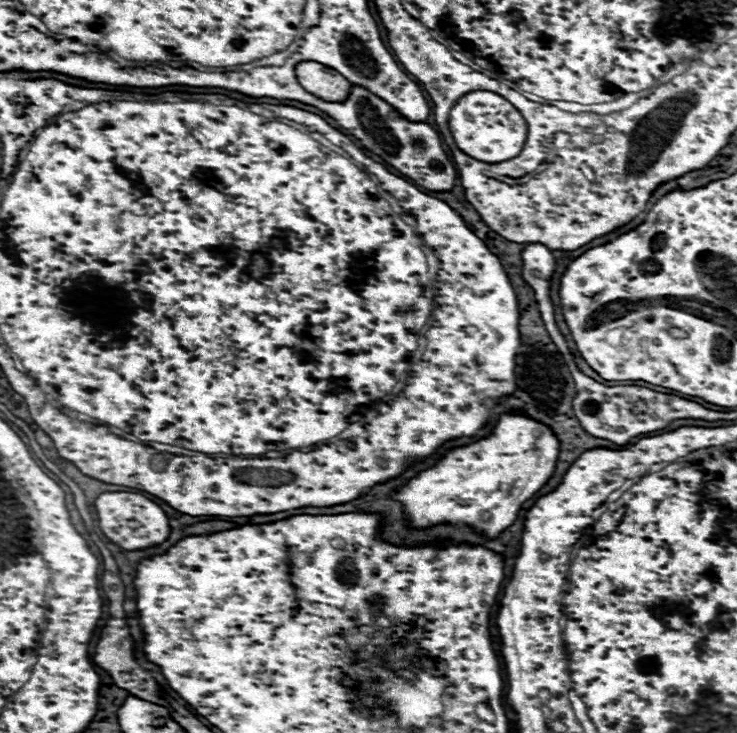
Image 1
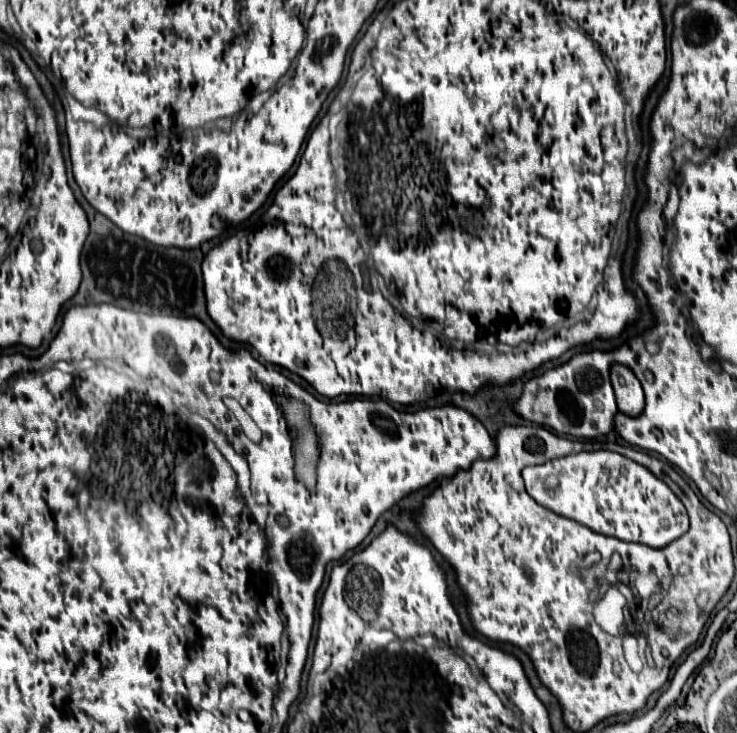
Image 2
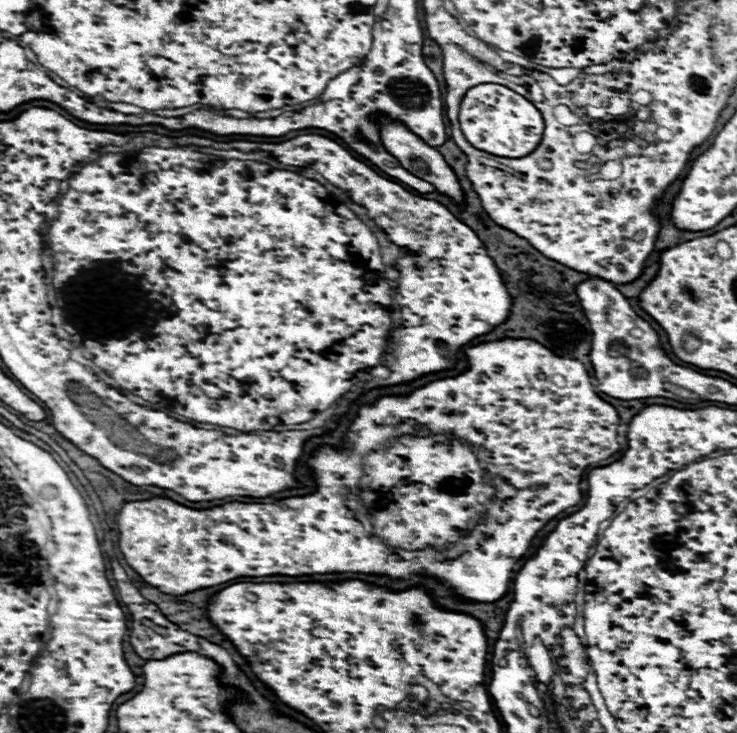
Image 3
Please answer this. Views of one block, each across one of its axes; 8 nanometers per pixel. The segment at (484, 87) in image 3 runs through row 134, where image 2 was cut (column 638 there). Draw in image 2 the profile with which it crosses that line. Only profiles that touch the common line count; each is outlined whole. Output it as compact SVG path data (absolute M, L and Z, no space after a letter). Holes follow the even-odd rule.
M600 450L570 454L542 466L524 468L522 478L526 492L538 504L550 508L556 514L572 518L604 536L662 548L688 530L688 514L674 492L648 468L616 452ZM550 474L558 478L554 494L546 494L544 480Z

